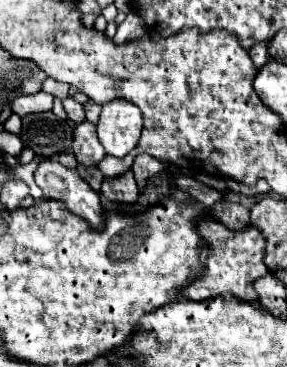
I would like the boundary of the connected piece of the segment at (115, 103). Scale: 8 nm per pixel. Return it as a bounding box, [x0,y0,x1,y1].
[98,98,144,158]

